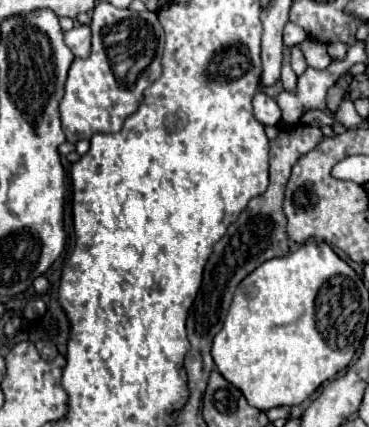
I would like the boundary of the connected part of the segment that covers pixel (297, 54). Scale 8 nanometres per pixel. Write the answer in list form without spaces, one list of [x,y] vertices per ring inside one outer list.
[[[293,46],[293,48],[291,48],[291,54],[293,54],[291,66],[293,66],[295,74],[299,76],[299,74],[303,74],[303,72],[307,70],[307,62],[305,62],[305,56],[303,56],[303,52],[301,52],[301,48],[299,48],[299,46]]]

